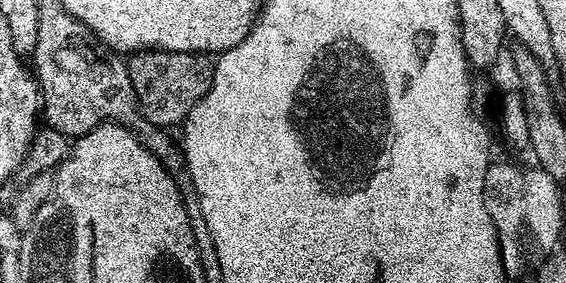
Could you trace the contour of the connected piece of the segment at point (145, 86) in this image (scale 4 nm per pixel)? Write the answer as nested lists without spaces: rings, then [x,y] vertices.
[[[141,50],[127,59],[130,84],[136,93],[136,105],[143,121],[157,128],[179,127],[193,108],[206,96],[212,83],[214,62],[207,54],[190,52],[166,52],[165,50]]]

